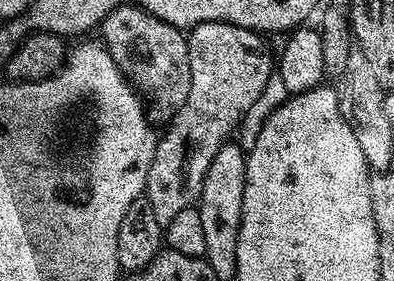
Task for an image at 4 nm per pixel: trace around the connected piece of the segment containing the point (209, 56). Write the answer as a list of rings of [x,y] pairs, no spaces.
[[[200,23],[196,27],[191,28],[187,32],[186,38],[188,40],[188,60],[190,61],[190,93],[186,97],[186,101],[181,107],[176,109],[176,114],[171,116],[168,127],[168,132],[159,136],[156,144],[156,152],[154,153],[154,161],[150,165],[150,173],[148,174],[148,186],[146,188],[146,198],[150,206],[153,207],[154,216],[161,225],[167,225],[172,218],[178,213],[182,213],[182,209],[193,206],[199,200],[202,193],[202,185],[206,181],[206,173],[210,169],[210,165],[214,161],[214,157],[218,157],[218,149],[222,149],[224,144],[229,142],[237,134],[240,123],[246,115],[246,111],[254,101],[261,96],[262,91],[266,88],[267,82],[270,81],[274,74],[274,51],[264,47],[265,36],[258,31],[251,31],[245,27],[238,25],[230,25],[229,23]]]

